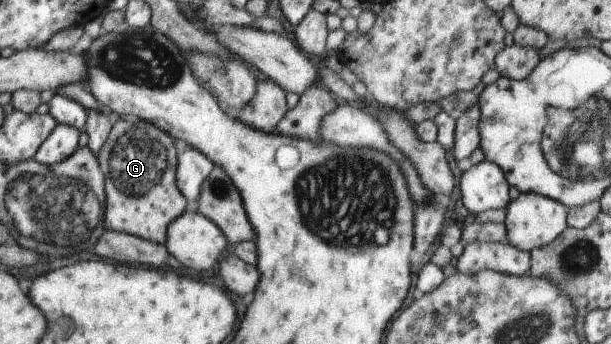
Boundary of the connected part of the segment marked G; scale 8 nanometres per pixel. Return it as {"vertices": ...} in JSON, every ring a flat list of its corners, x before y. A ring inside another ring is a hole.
{"vertices":[[136,116,115,117,97,156,105,181,106,230,166,243,169,226,189,208,189,201,176,185,179,147,173,136,154,123]]}

